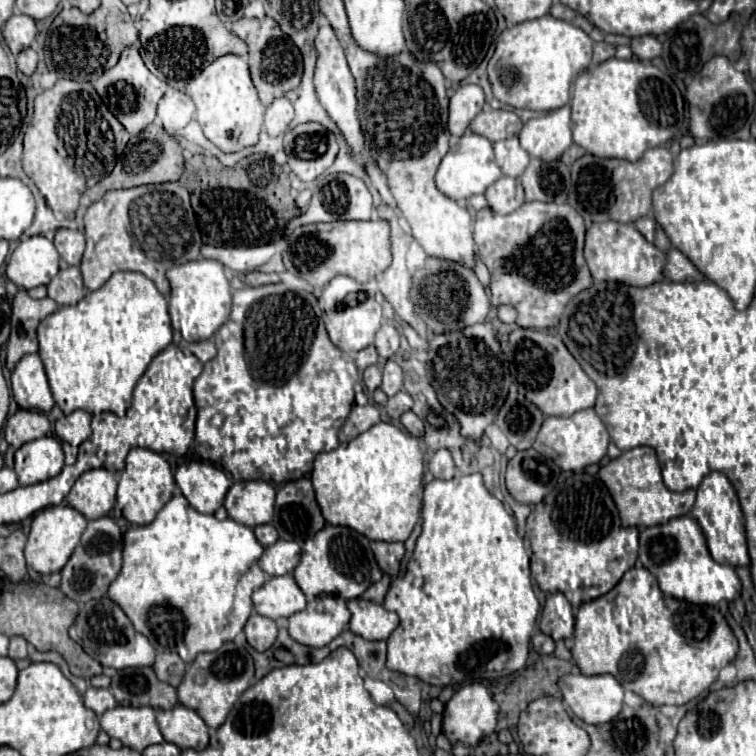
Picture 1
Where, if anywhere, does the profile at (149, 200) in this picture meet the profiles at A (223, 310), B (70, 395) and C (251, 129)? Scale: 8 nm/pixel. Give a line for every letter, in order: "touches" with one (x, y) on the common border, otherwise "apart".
A: touches (172, 267)
B: touches (133, 271)
C: apart

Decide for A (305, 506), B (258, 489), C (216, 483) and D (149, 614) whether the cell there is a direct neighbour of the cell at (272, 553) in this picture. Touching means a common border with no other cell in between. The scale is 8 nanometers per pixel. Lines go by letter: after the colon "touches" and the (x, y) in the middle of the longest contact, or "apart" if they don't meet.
A: touches (290, 540)
B: apart
C: apart
D: touches (259, 564)

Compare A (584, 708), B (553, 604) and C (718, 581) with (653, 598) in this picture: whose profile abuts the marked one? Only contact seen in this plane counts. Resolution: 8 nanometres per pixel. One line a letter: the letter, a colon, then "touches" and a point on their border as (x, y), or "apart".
A: touches (606, 673)
B: touches (574, 625)
C: touches (670, 595)

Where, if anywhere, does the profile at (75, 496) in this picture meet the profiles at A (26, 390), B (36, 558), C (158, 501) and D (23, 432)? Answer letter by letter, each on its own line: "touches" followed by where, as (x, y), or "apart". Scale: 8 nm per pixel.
A: apart
B: touches (76, 509)
C: touches (116, 491)
D: apart

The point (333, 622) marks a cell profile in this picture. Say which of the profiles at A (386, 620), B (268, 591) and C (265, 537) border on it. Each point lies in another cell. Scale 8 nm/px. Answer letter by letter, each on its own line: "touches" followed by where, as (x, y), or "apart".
A: touches (350, 613)
B: touches (298, 611)
C: apart

